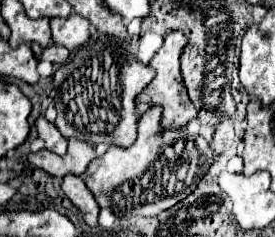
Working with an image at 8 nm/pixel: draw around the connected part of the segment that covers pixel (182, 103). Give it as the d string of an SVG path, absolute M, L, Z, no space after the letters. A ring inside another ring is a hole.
M173 31L165 37L165 43L163 47L155 53L155 57L151 59L151 67L157 71L155 79L141 91L141 95L137 97L139 103L151 103L151 105L161 105L163 107L163 119L161 119L161 127L163 131L167 129L179 129L179 127L185 127L195 115L195 105L191 103L189 95L187 95L187 87L183 83L183 77L181 77L181 69L179 69L179 57L183 53L187 45L187 37L181 33L181 31Z

